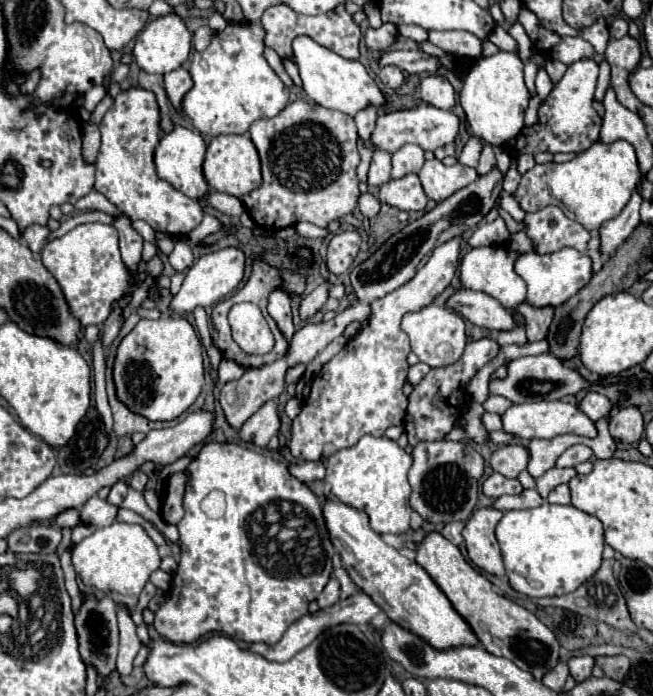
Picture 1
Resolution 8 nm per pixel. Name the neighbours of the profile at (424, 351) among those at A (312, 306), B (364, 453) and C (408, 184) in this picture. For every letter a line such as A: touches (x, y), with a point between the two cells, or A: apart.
A: apart
B: apart
C: apart

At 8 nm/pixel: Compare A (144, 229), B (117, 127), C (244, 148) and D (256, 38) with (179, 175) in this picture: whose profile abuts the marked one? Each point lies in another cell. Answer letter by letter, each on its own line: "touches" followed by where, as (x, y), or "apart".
A: apart
B: touches (164, 179)
C: touches (202, 166)
D: touches (199, 133)

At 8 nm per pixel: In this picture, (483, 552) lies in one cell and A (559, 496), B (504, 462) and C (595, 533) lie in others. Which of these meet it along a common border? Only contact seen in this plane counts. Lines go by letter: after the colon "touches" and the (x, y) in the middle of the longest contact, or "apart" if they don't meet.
A: apart
B: apart
C: touches (498, 543)

